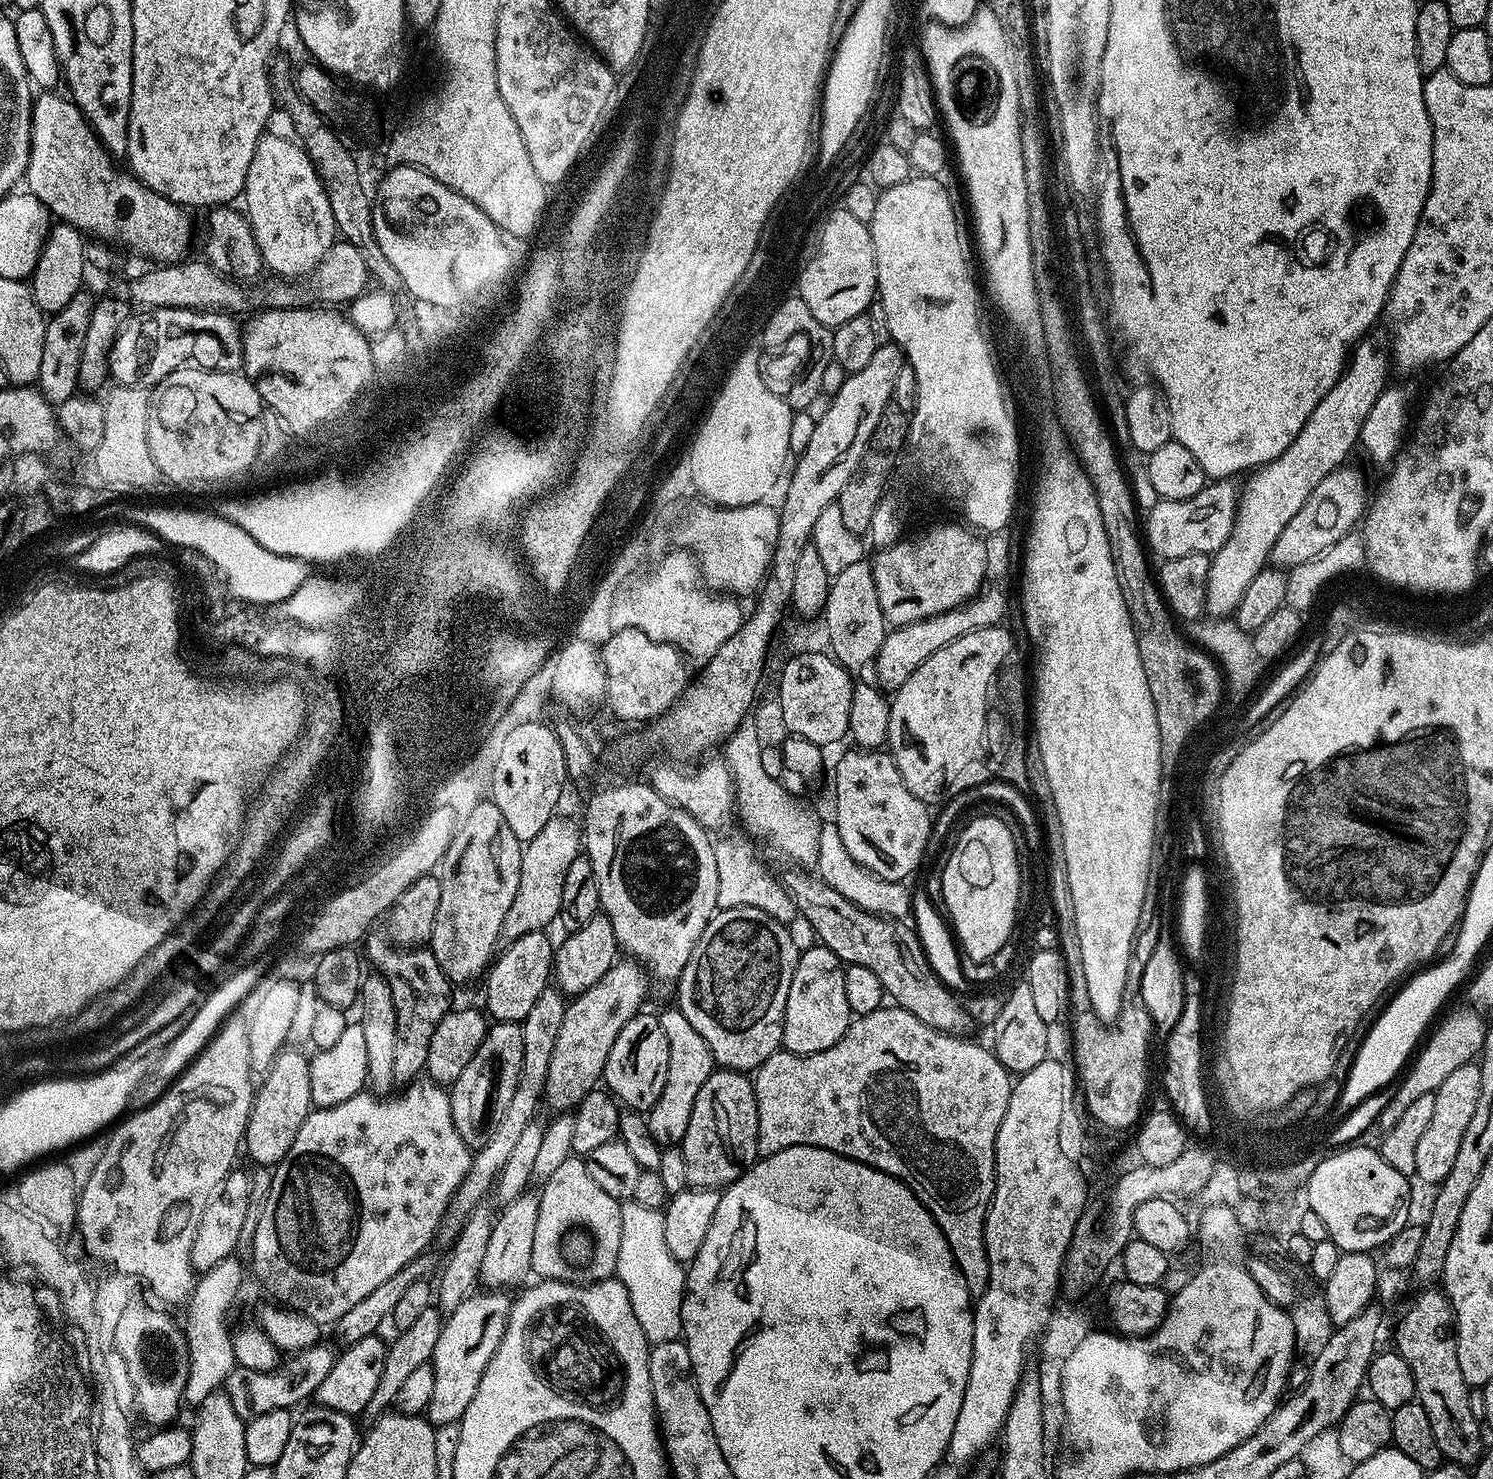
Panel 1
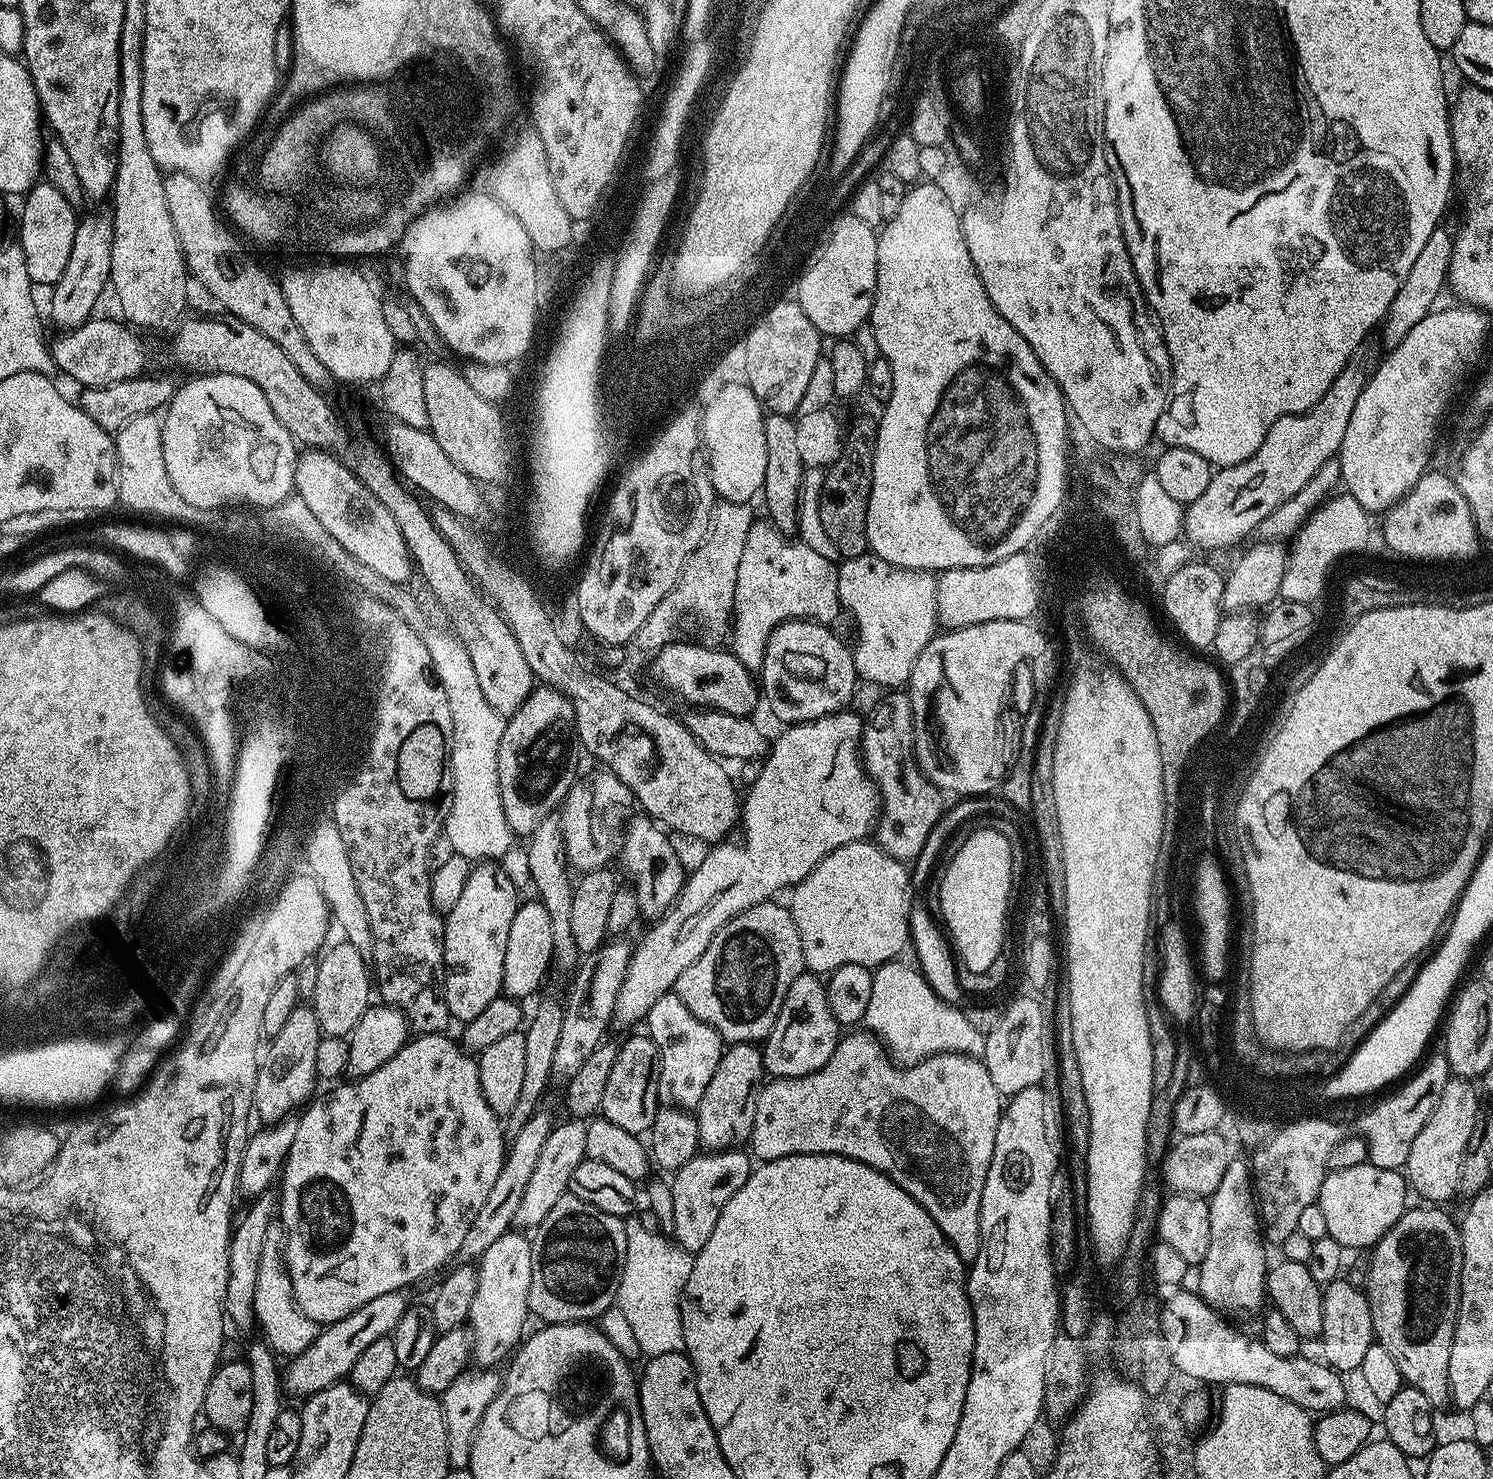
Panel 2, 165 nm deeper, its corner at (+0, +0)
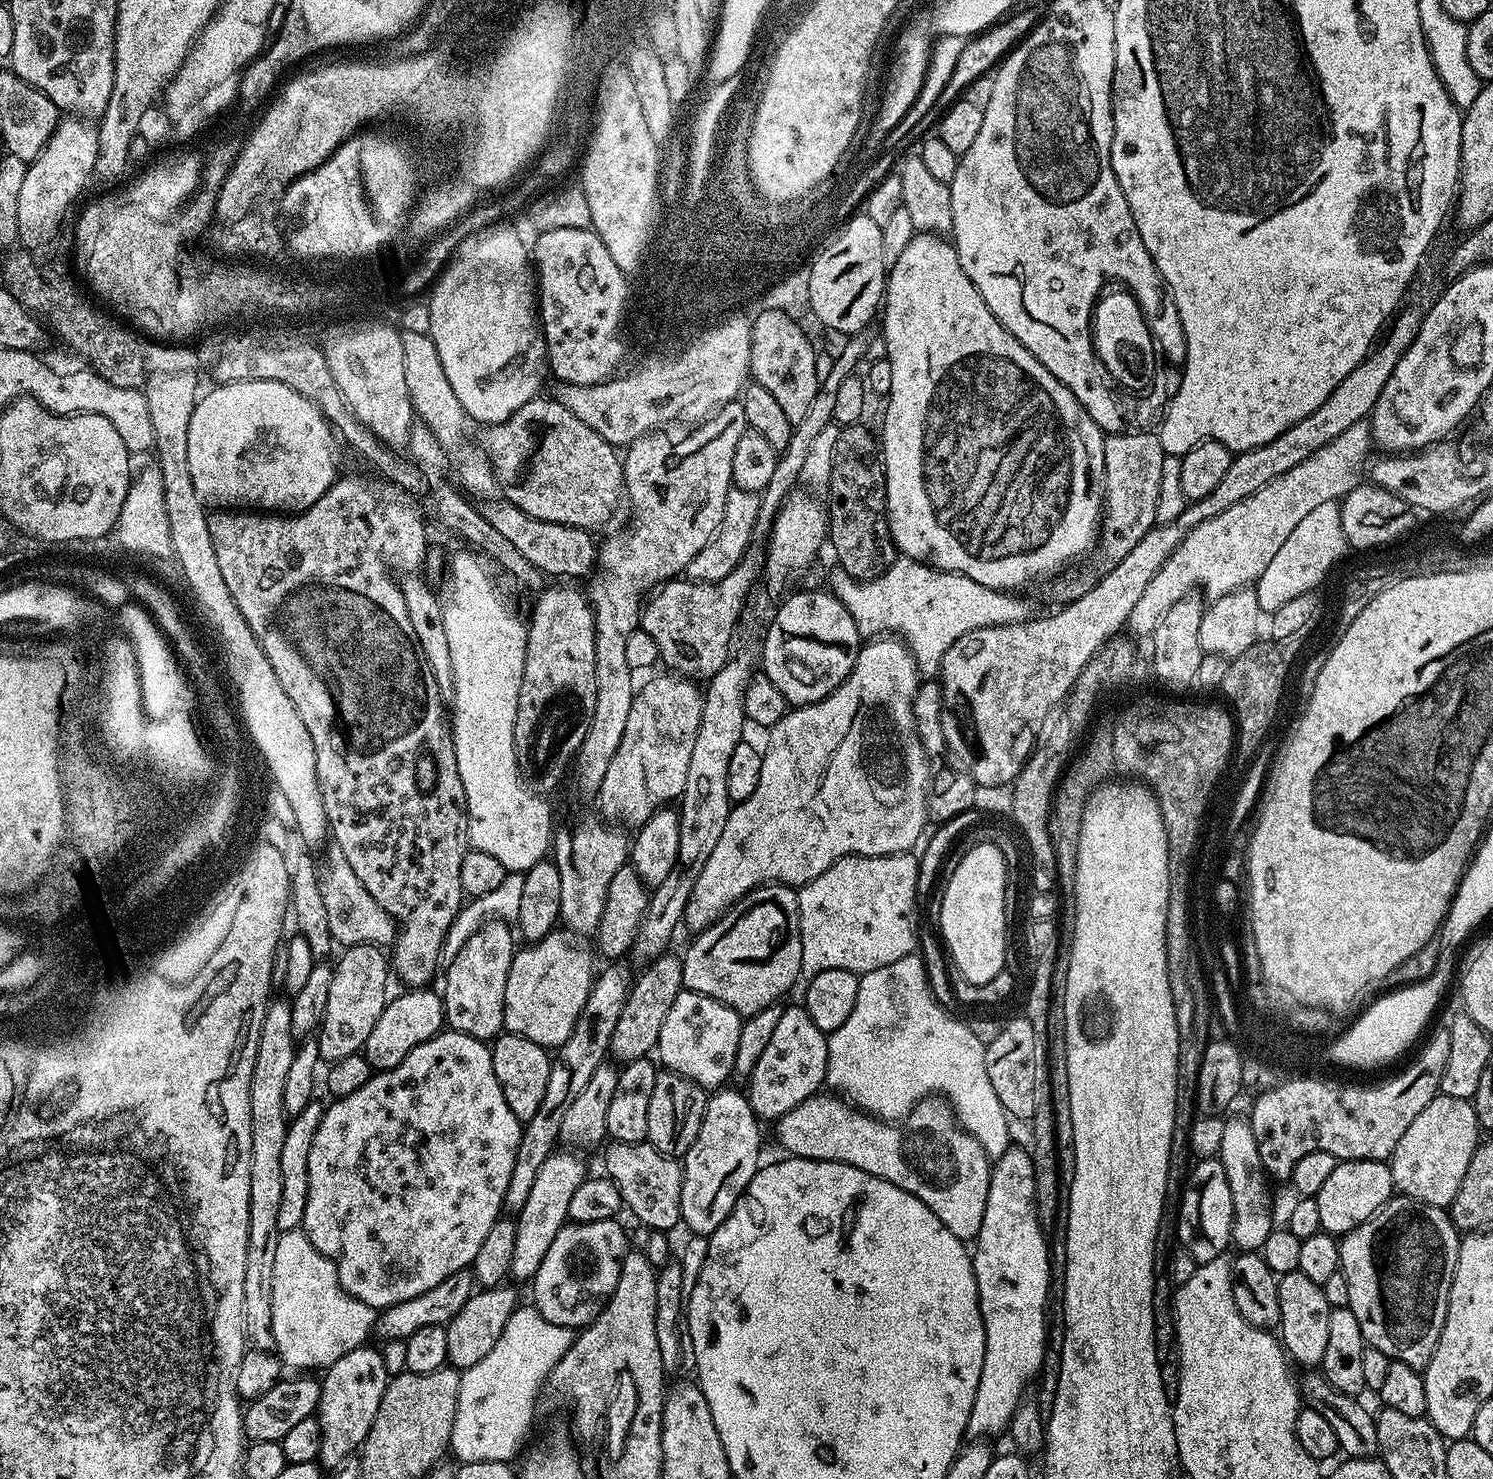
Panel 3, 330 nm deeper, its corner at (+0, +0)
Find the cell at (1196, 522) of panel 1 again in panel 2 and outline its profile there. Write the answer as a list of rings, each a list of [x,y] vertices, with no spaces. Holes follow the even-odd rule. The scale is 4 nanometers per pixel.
[[[1368,346],[1361,347],[1309,412],[1278,418],[1278,422],[1270,426],[1260,449],[1246,458],[1246,462],[1213,471],[1210,486],[1206,486],[1206,491],[1193,504],[1185,507],[1182,532],[1187,543],[1200,548],[1243,545],[1243,540],[1251,532],[1255,533],[1282,502],[1290,502],[1326,462],[1337,459],[1342,438],[1346,438],[1346,422],[1350,422],[1350,414],[1354,414],[1354,402],[1358,402],[1358,394],[1362,394],[1373,371],[1371,350]]]

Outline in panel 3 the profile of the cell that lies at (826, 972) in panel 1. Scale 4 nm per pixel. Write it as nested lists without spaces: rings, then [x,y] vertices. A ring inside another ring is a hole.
[[[802,1006],[784,1008],[784,1013],[778,1021],[778,1026],[771,1035],[770,1042],[766,1045],[753,1072],[747,1077],[746,1095],[750,1106],[756,1111],[757,1117],[761,1121],[775,1122],[780,1117],[785,1116],[794,1106],[806,1102],[806,1098],[817,1095],[825,1087],[828,1078],[828,1036],[810,1018],[810,1014]]]

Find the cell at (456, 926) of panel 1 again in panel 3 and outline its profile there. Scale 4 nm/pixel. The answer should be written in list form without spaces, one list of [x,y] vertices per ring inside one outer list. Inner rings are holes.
[[[495,918],[483,924],[470,938],[466,946],[451,957],[448,973],[444,976],[442,999],[447,1027],[453,1032],[470,1034],[485,1042],[495,1041],[505,1031],[504,999],[506,998],[506,978],[510,974],[510,962],[514,955],[512,932],[507,923]]]

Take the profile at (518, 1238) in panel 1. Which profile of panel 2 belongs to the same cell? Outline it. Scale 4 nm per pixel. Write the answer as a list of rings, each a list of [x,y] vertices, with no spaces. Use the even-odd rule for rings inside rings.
[[[564,1118],[550,1130],[550,1138],[546,1138],[542,1146],[542,1155],[538,1157],[538,1163],[534,1166],[534,1174],[530,1182],[526,1182],[526,1191],[522,1194],[522,1203],[518,1206],[515,1227],[520,1230],[535,1230],[540,1227],[546,1214],[571,1189],[572,1175],[578,1170],[578,1162],[586,1159],[586,1132],[587,1123],[580,1118]]]

